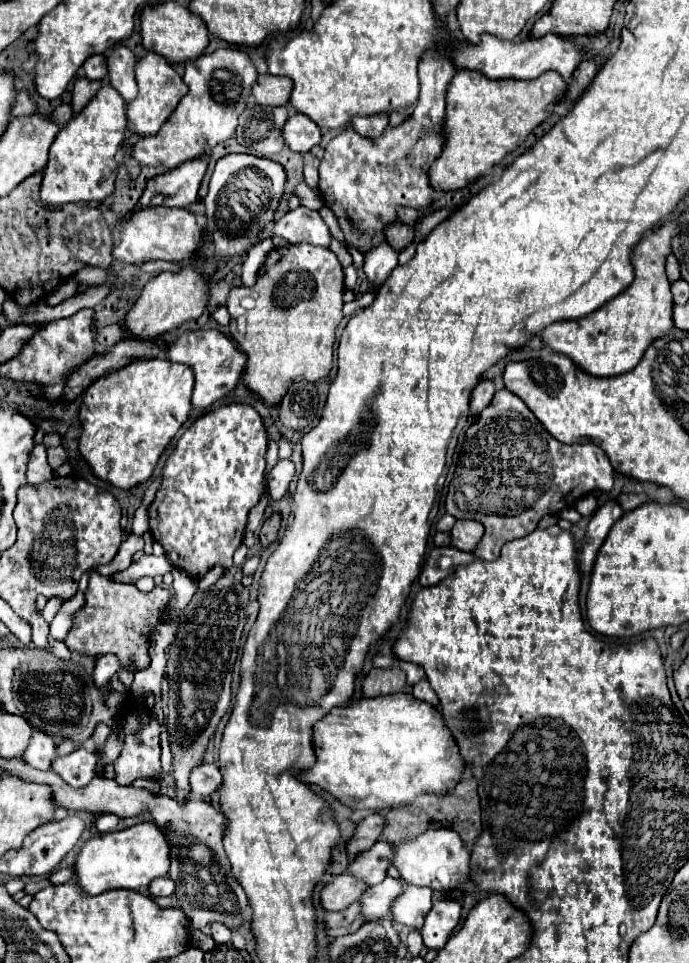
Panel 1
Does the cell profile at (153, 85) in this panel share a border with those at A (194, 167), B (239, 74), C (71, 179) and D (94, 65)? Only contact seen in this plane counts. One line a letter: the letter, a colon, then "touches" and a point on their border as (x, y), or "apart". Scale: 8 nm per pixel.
A: apart
B: touches (171, 113)
C: touches (126, 117)
D: apart

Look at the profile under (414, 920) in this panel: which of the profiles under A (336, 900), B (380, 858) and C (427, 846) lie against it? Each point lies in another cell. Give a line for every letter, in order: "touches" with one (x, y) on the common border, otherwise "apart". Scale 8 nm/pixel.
A: apart
B: apart
C: touches (422, 886)

